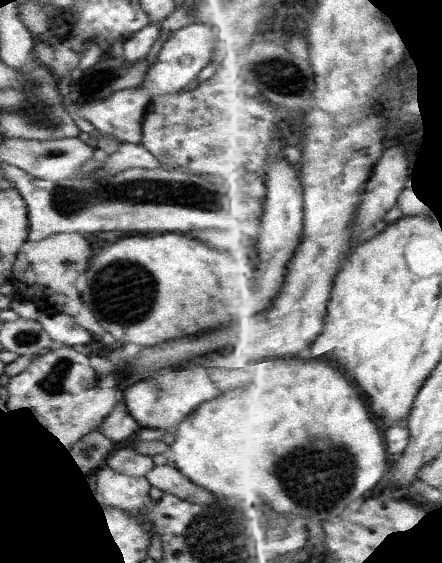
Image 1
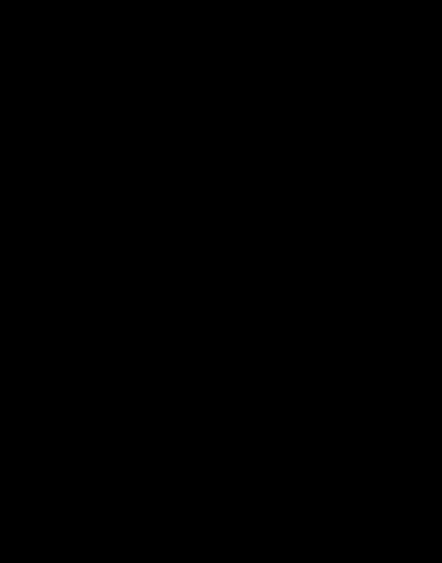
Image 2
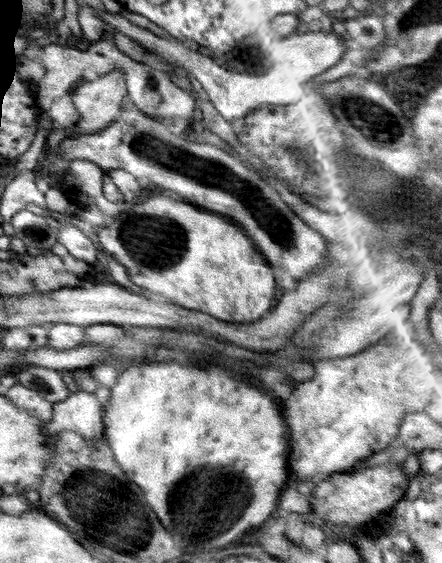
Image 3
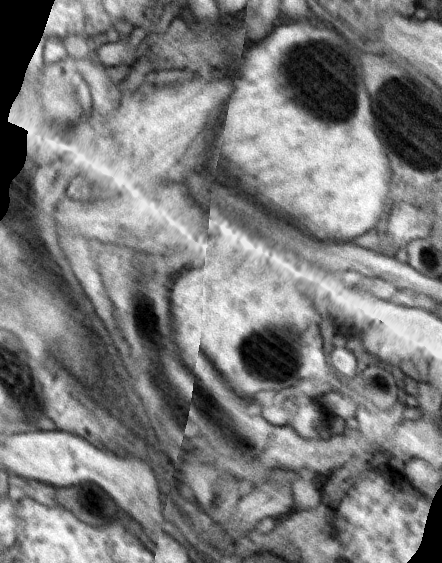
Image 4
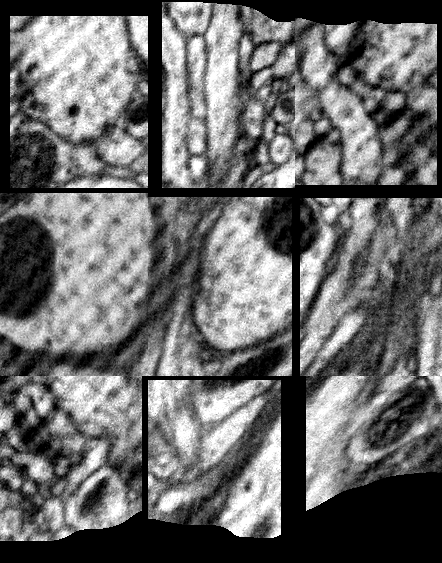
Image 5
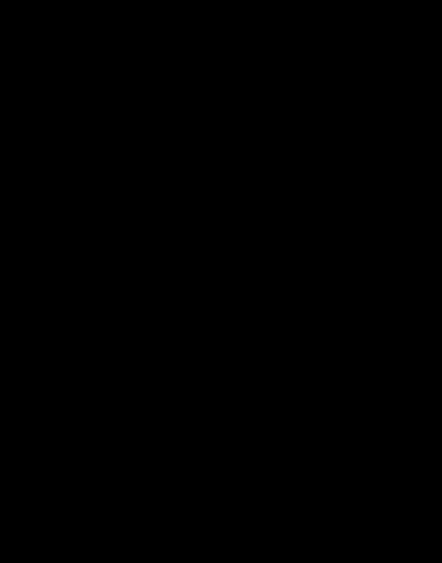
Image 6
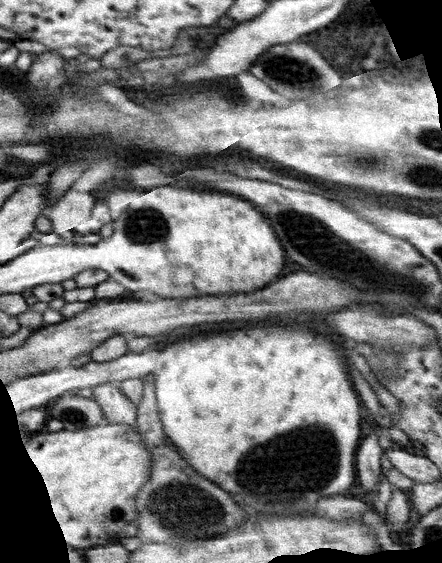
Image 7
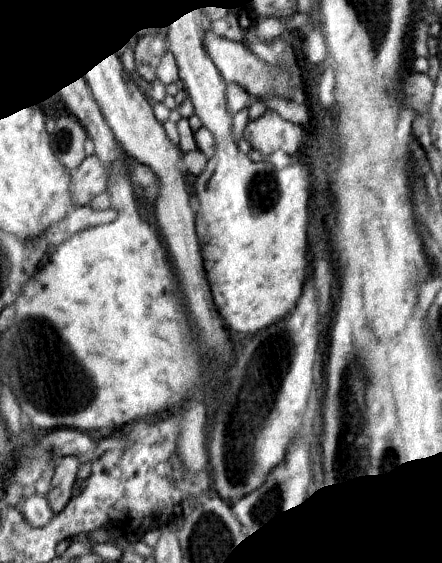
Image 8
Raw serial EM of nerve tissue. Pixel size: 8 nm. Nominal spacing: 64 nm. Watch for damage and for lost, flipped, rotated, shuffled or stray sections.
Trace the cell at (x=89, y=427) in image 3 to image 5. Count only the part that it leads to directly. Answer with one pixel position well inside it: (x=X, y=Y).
(x=116, y=148)

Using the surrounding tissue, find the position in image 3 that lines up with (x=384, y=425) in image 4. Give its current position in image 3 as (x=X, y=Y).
(x=16, y=197)

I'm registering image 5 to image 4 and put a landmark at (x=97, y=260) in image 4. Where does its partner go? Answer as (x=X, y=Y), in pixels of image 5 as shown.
(x=219, y=420)

